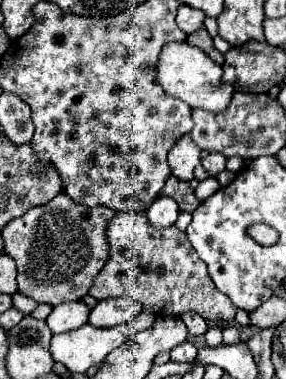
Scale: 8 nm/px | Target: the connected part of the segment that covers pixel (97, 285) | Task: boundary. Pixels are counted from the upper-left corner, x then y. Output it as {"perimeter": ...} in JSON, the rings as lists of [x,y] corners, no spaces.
{"perimeter":[[[118,212],[108,222],[106,236],[110,258],[90,286],[90,294],[96,300],[126,294],[138,298],[142,306],[152,306],[156,314],[180,316],[182,312],[192,310],[204,320],[234,320],[234,304],[214,286],[206,272],[206,262],[200,260],[196,250],[190,246],[186,232],[180,232],[176,226],[154,228],[144,214]]]}

